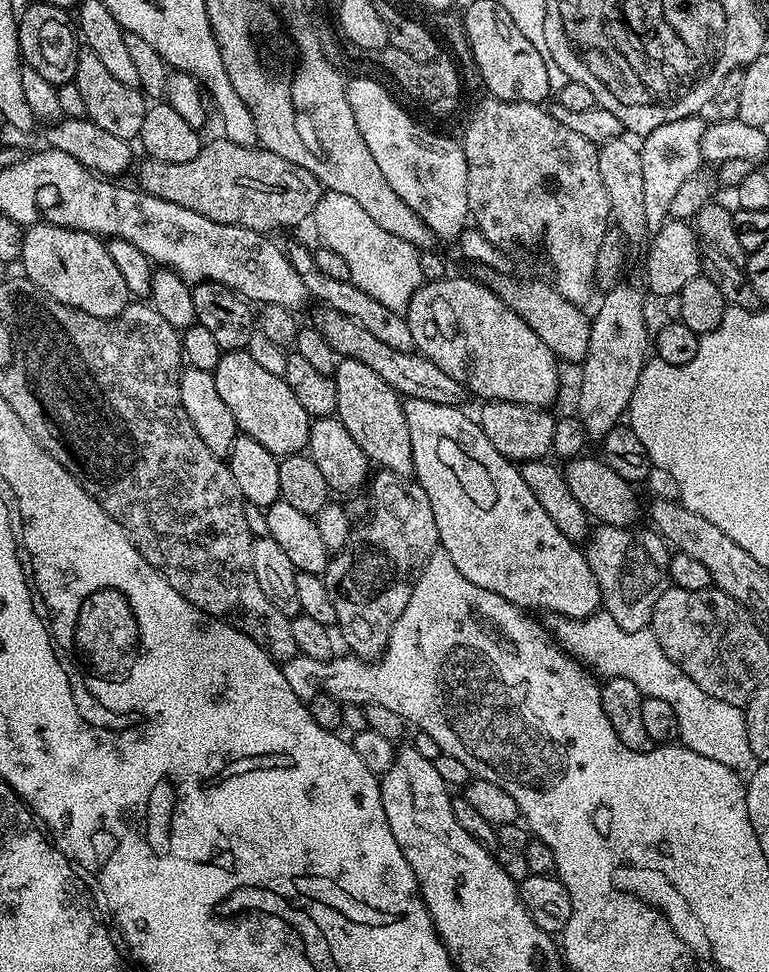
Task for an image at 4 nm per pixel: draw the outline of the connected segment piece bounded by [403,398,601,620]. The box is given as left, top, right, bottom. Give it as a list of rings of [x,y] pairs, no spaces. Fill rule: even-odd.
[[[422,398],[403,401],[406,426],[410,426],[410,446],[414,450],[414,479],[426,490],[438,522],[439,547],[450,554],[450,562],[474,586],[482,586],[521,610],[537,608],[543,614],[569,616],[584,620],[593,616],[601,607],[598,582],[588,565],[588,557],[577,541],[566,538],[558,526],[542,510],[534,490],[526,486],[519,467],[508,460],[486,438],[475,419],[464,413],[463,407],[442,406],[422,402]]]

